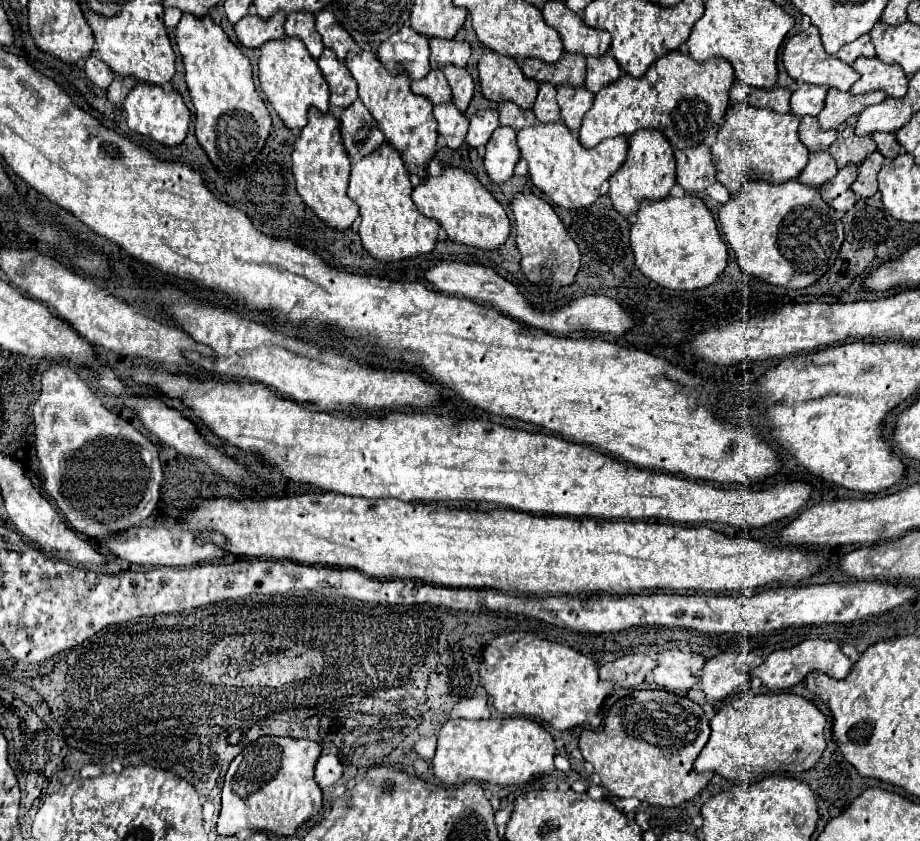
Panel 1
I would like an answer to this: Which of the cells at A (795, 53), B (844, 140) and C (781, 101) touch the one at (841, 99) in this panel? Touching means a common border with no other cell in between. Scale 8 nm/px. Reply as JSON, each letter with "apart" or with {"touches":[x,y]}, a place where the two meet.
{"A":{"touches":[839,90]},"B":{"touches":[845,120]},"C":"apart"}

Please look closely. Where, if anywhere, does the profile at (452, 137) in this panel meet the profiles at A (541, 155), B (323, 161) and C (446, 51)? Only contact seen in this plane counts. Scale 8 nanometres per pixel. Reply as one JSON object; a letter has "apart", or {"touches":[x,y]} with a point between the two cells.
{"A":"apart","B":"apart","C":"apart"}

